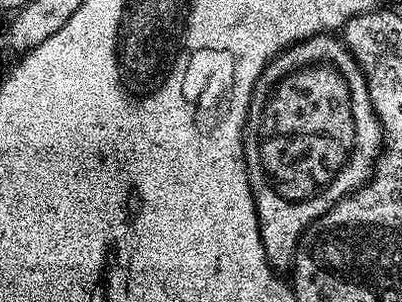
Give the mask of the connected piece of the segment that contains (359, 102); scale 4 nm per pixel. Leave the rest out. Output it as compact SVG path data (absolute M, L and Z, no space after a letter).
M332 32L316 34L312 38L296 42L272 59L272 62L262 72L262 76L258 76L258 80L254 84L254 92L250 96L248 119L244 125L244 163L248 169L250 188L256 201L256 215L260 224L260 235L262 236L264 251L269 262L272 263L277 271L284 272L291 267L292 260L296 256L296 247L300 245L300 240L303 238L305 230L313 222L317 222L325 212L330 208L334 208L334 204L338 204L343 198L353 194L355 190L362 189L369 182L382 153L383 144L384 132L376 115L376 109L372 107L368 82L359 63L356 62L356 58L348 51L348 46L344 43L343 37Z

